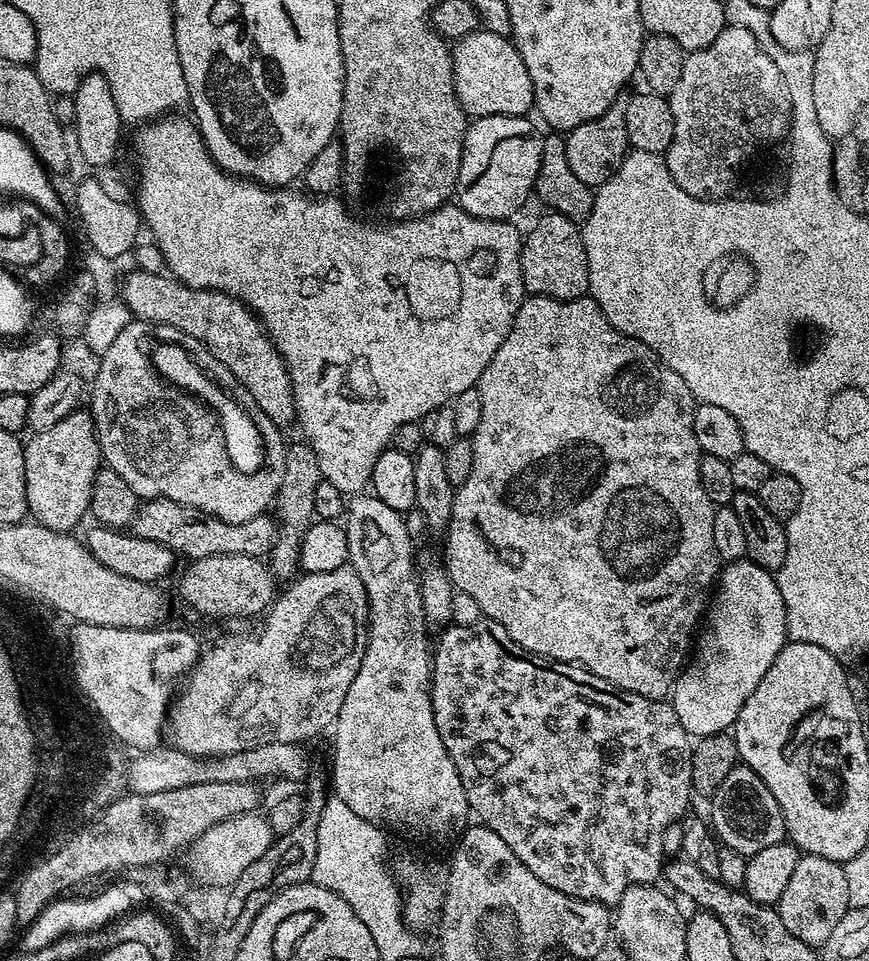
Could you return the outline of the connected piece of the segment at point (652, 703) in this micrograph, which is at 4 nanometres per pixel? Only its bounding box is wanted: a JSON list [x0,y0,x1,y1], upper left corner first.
[432,618,694,906]

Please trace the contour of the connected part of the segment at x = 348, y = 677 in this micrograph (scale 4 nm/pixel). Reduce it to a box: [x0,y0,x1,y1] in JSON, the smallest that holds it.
[170,566,368,757]

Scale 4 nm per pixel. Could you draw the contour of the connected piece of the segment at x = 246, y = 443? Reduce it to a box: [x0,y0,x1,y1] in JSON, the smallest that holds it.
[151,343,267,473]

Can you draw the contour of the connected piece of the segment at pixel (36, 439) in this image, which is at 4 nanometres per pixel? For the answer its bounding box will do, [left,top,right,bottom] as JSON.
[24,411,102,533]

